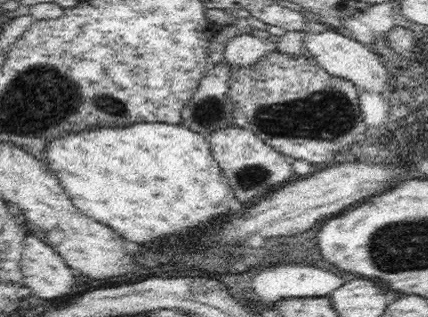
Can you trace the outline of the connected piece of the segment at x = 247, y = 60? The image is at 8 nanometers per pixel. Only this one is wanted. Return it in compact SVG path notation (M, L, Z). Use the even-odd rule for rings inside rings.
M249 33L235 34L229 41L223 43L224 61L231 67L249 69L261 57L265 57L271 51L278 51L276 41L263 39Z

